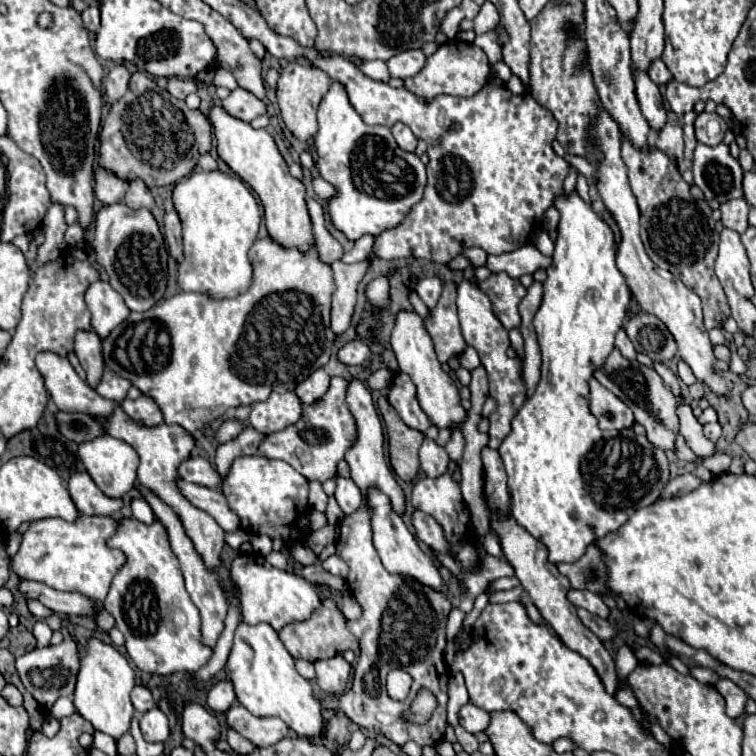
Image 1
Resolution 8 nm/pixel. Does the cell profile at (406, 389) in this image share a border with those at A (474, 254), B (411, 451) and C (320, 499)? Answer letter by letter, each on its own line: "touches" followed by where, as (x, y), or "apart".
A: apart
B: touches (401, 418)
C: apart

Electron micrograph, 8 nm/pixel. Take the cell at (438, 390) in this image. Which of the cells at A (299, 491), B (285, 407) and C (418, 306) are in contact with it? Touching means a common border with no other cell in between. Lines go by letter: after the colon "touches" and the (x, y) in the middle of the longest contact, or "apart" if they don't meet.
A: apart
B: apart
C: touches (417, 314)

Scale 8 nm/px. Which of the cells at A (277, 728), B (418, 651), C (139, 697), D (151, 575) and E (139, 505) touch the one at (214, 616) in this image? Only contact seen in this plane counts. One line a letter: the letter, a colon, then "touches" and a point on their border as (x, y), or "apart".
A: apart
B: apart
C: apart
D: touches (184, 583)
E: touches (149, 505)

